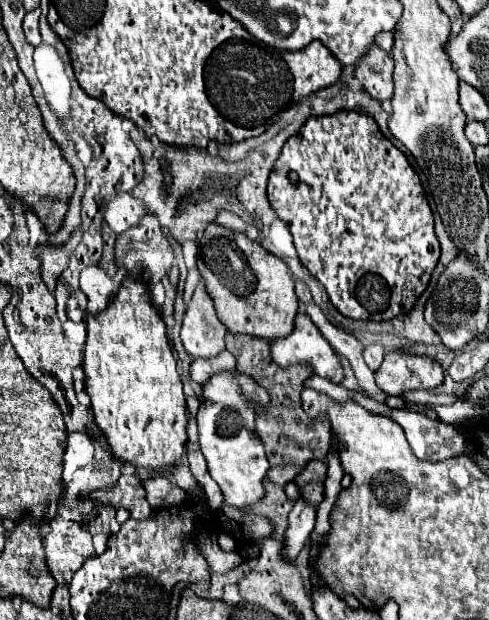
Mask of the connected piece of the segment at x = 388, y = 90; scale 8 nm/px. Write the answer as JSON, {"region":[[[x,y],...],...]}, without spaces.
{"region":[[[377,46],[357,62],[355,76],[363,84],[363,88],[377,98],[379,102],[391,100],[393,94],[393,58]]]}

